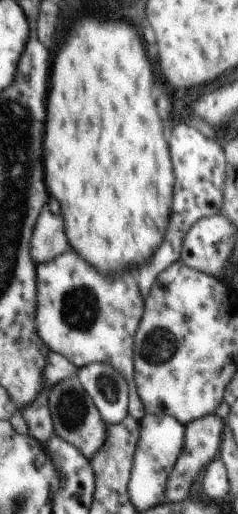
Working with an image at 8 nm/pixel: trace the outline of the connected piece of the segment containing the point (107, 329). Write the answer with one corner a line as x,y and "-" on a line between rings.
67,251
59,259
55,258
39,264
36,269
35,323
41,341
47,345
51,352
60,353
78,369
95,362
110,363
128,381
130,393
128,415
139,421
146,413
142,401
136,393
133,344
141,315
143,315
143,297
137,289
135,279
131,277
131,273
125,273
121,277
103,277
73,251

